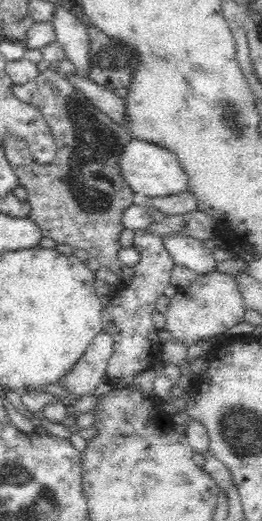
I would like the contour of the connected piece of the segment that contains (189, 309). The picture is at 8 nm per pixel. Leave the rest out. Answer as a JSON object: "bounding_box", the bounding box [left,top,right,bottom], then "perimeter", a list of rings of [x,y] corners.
{"bounding_box":[163,272,246,347],"perimeter":[[[217,272],[198,275],[189,287],[178,288],[177,293],[170,299],[167,311],[164,313],[166,324],[163,329],[171,333],[171,339],[187,347],[199,341],[207,341],[225,333],[233,325],[244,321],[246,310],[243,296],[239,293],[239,284],[233,276]]]}

